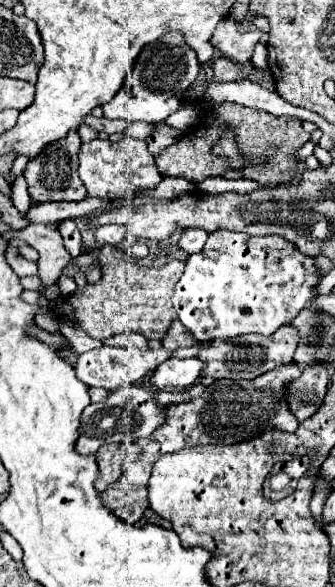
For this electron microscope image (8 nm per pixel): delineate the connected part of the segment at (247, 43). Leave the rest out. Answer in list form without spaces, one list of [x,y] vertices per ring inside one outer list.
[[[225,18],[217,26],[211,44],[223,56],[231,58],[233,62],[239,62],[241,66],[247,66],[251,62],[253,46],[259,42],[262,35],[263,32],[258,29],[253,32],[239,32],[237,22],[233,18]]]

